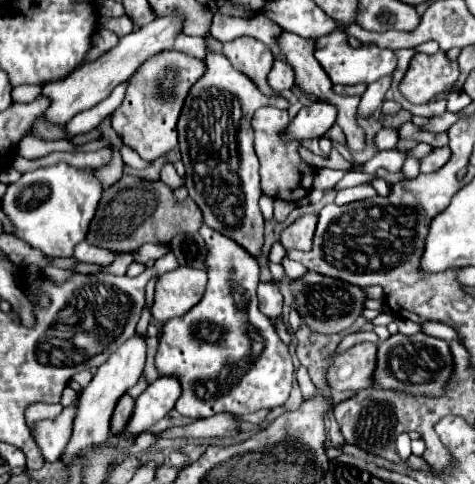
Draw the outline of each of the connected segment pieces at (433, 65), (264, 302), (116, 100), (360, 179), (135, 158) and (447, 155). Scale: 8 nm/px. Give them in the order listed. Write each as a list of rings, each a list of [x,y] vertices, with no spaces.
[[[437,51],[435,55],[415,53],[399,83],[399,91],[409,103],[427,103],[435,93],[449,89],[459,75],[458,62],[447,59],[443,51]]]
[[[259,281],[257,297],[259,297],[259,309],[261,309],[269,319],[277,319],[277,317],[281,315],[283,295],[281,295],[279,285],[277,285],[275,281]]]
[[[123,81],[121,85],[117,85],[117,87],[111,91],[111,95],[109,95],[107,99],[103,99],[99,105],[91,107],[91,109],[87,109],[87,111],[77,113],[77,115],[65,125],[67,137],[75,137],[75,135],[79,135],[79,133],[87,133],[87,131],[95,129],[109,113],[113,113],[113,111],[121,105],[121,101],[123,101],[127,83],[129,83],[129,81]]]
[[[347,173],[333,189],[325,189],[323,193],[329,195],[329,193],[337,193],[337,191],[347,189],[347,187],[355,187],[355,185],[361,185],[361,183],[369,183],[371,177],[373,177],[373,175],[369,175],[369,173]]]
[[[121,147],[121,155],[123,155],[123,161],[129,165],[129,167],[133,167],[133,169],[147,169],[151,163],[147,163],[147,161],[143,161],[137,153],[133,153],[129,147]]]
[[[439,147],[433,153],[429,153],[425,159],[421,159],[421,173],[433,173],[441,169],[449,159],[451,159],[451,149]]]

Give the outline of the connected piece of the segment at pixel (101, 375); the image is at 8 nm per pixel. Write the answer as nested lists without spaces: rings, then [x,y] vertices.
[[[135,335],[125,345],[121,345],[113,355],[109,355],[109,359],[97,369],[97,373],[93,375],[93,379],[89,381],[89,385],[81,391],[81,395],[77,399],[73,433],[71,433],[71,439],[61,455],[63,465],[69,467],[81,451],[85,451],[89,447],[99,447],[101,443],[105,443],[109,439],[109,419],[111,419],[113,407],[115,407],[117,399],[129,387],[133,387],[137,383],[137,379],[143,373],[143,365],[145,365],[145,339]]]

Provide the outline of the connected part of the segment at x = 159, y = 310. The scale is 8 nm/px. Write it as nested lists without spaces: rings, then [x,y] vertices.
[[[177,267],[163,273],[155,285],[155,303],[151,307],[153,317],[165,323],[171,317],[187,313],[197,305],[205,293],[207,273],[193,267]]]

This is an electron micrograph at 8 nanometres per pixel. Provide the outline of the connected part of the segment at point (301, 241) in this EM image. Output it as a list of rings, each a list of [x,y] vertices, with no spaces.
[[[303,215],[303,217],[299,217],[295,223],[291,223],[289,227],[283,229],[281,245],[287,251],[291,251],[291,249],[309,251],[311,243],[313,243],[315,225],[317,225],[317,215]]]

